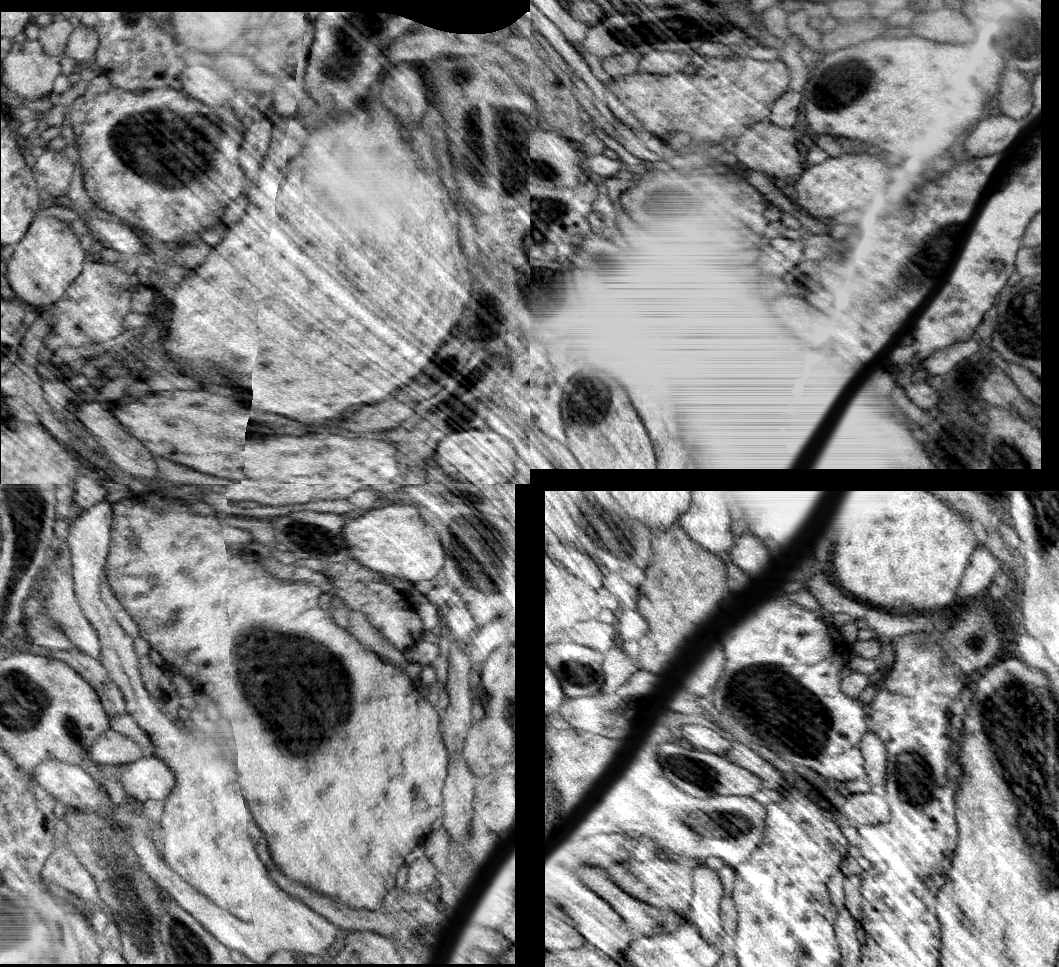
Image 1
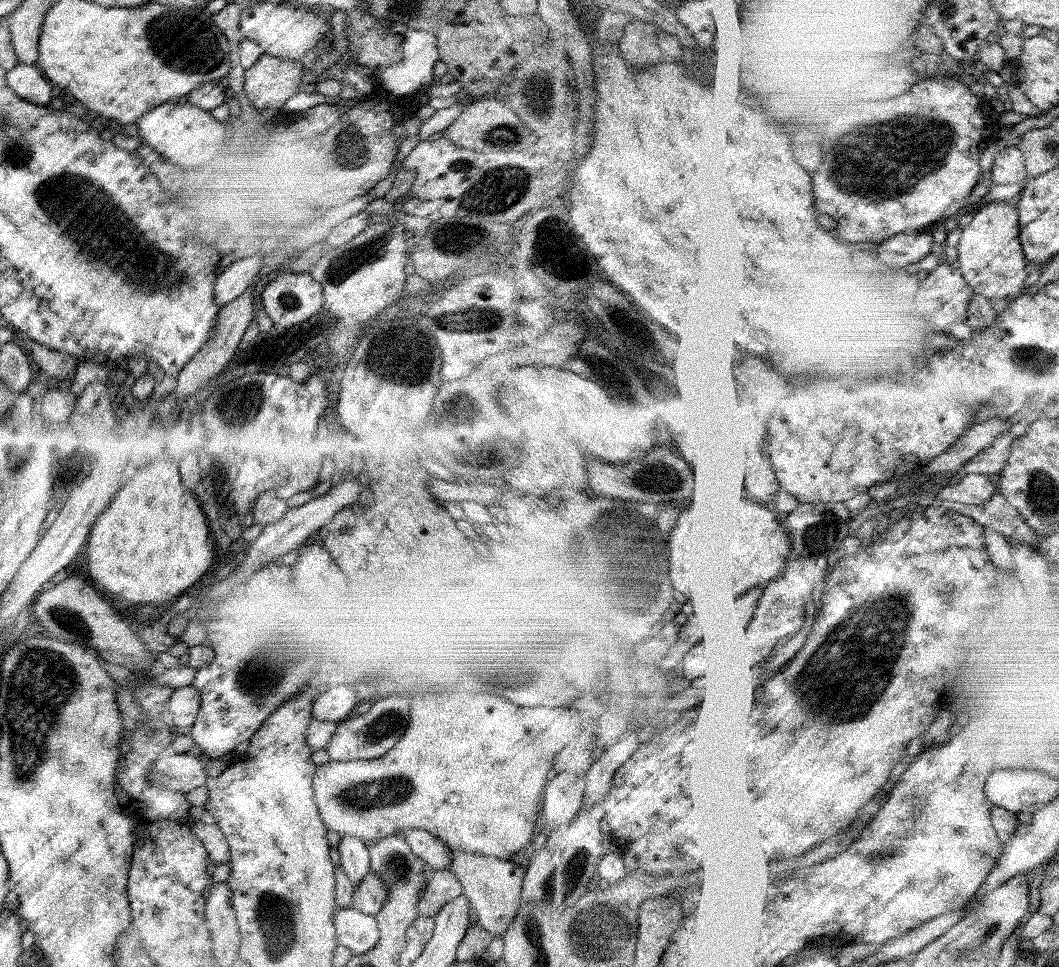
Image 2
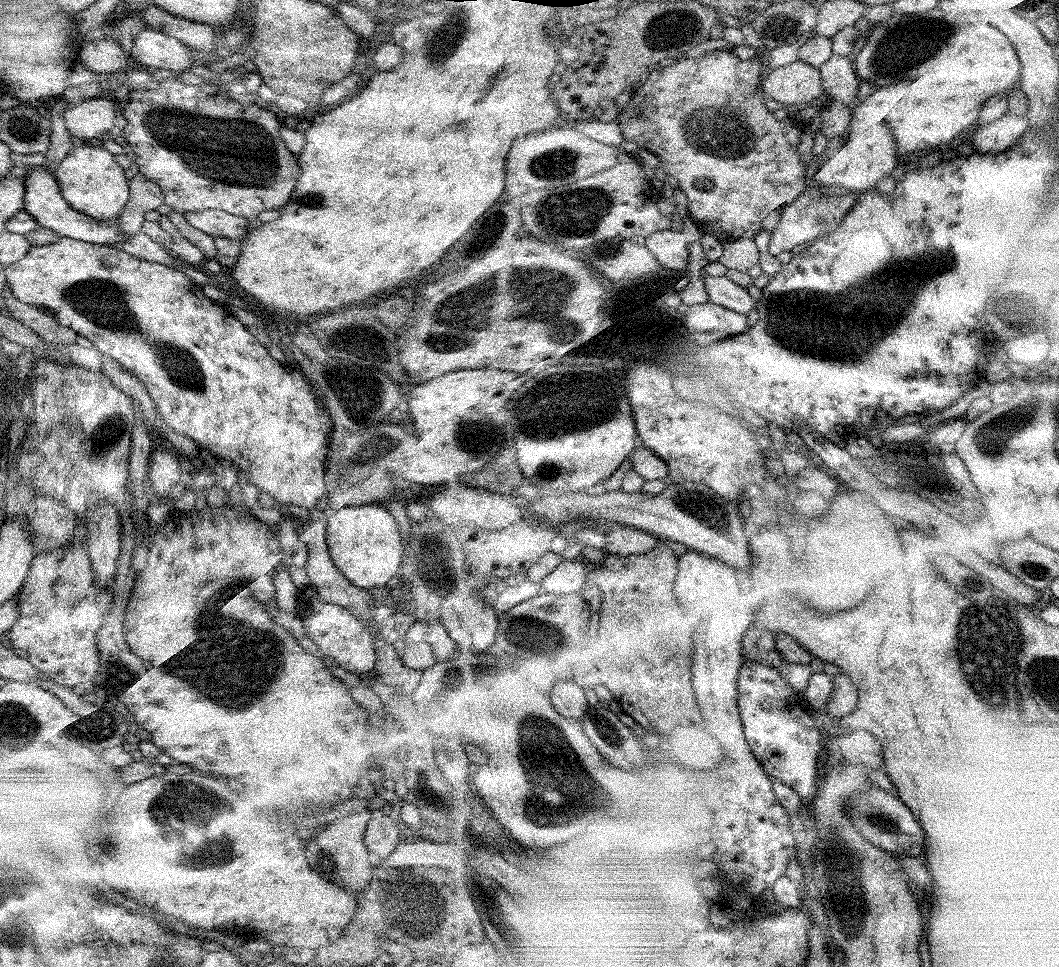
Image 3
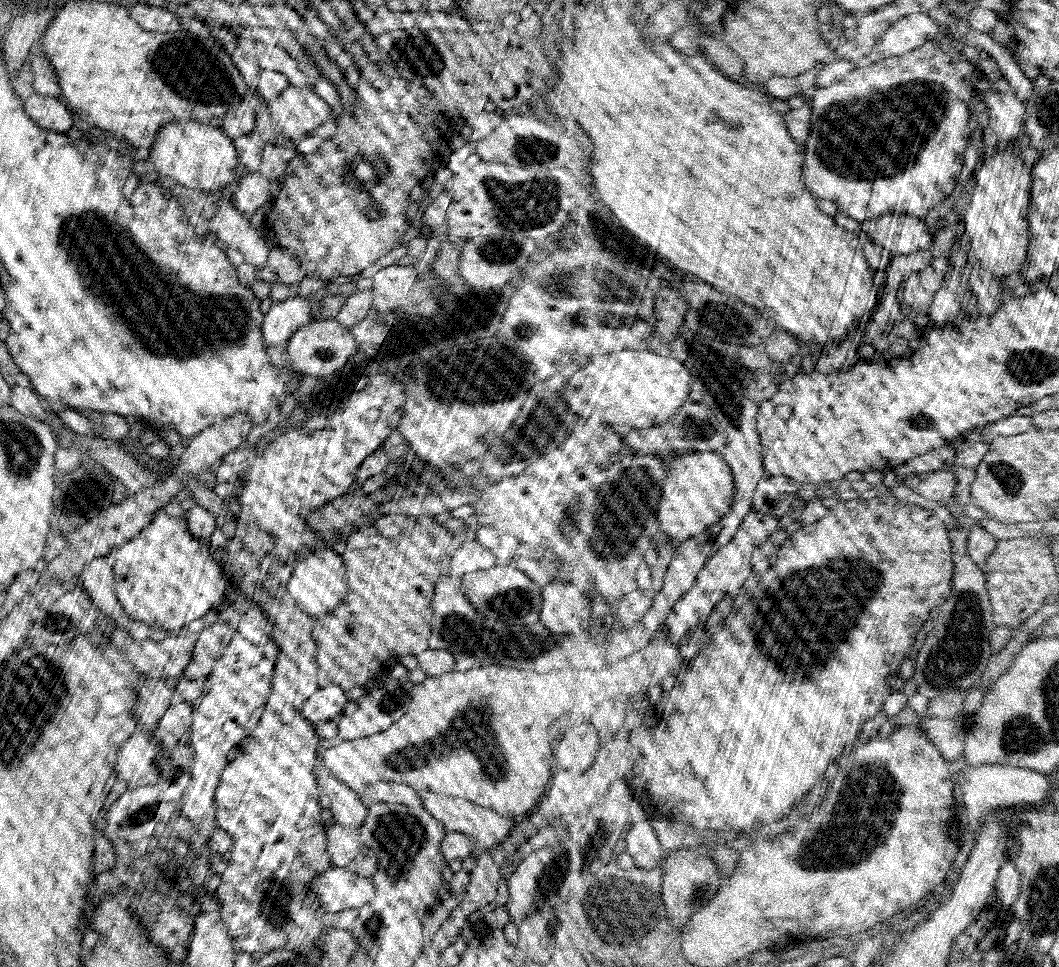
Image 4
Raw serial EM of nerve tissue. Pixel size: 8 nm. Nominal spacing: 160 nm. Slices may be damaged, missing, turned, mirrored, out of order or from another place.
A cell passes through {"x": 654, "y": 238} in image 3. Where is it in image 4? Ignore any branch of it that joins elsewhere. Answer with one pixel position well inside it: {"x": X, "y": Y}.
{"x": 394, "y": 287}

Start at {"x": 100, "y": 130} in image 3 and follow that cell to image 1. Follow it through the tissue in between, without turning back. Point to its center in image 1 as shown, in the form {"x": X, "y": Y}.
{"x": 52, "y": 173}

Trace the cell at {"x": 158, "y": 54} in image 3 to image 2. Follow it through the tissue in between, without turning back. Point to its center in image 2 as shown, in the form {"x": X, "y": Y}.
{"x": 891, "y": 82}

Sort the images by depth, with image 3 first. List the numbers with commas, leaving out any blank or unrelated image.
3, 4, 2, 1

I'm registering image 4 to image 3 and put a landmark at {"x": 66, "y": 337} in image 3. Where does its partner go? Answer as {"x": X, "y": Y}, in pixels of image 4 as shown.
{"x": 1049, "y": 409}

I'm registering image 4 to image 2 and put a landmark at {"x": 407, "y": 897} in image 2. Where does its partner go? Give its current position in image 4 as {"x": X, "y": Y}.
{"x": 417, "y": 855}

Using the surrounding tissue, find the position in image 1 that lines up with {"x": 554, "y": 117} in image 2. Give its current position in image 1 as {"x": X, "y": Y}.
{"x": 494, "y": 164}

